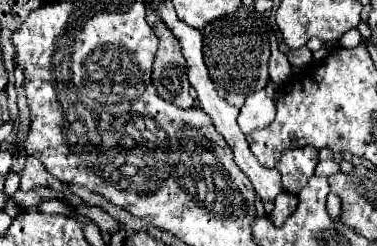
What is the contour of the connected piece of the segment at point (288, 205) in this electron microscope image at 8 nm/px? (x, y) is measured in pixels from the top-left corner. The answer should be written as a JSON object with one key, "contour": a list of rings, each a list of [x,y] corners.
{"contour":[[[279,193],[273,203],[275,203],[275,209],[273,209],[273,213],[269,215],[269,219],[271,219],[271,223],[273,223],[275,227],[283,225],[283,221],[287,221],[287,217],[289,217],[289,215],[297,209],[297,205],[299,205],[297,195],[291,195],[291,193]]]}

